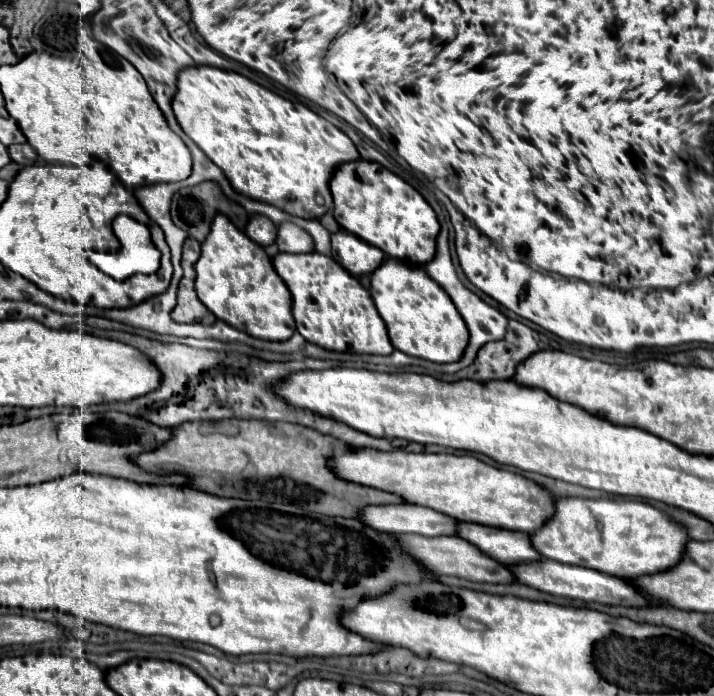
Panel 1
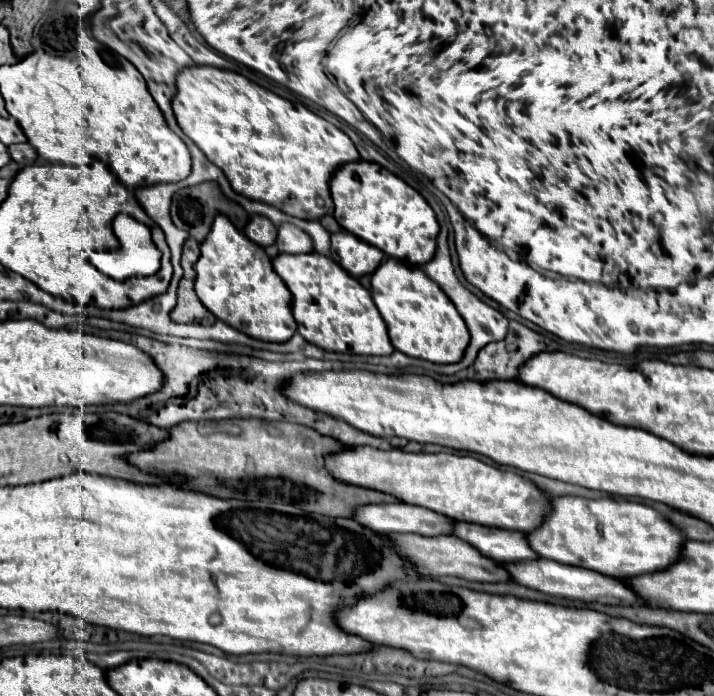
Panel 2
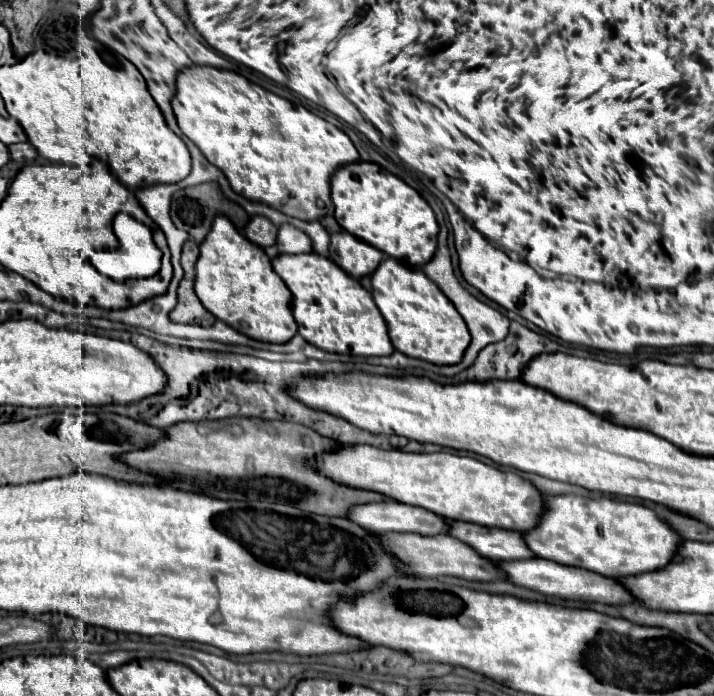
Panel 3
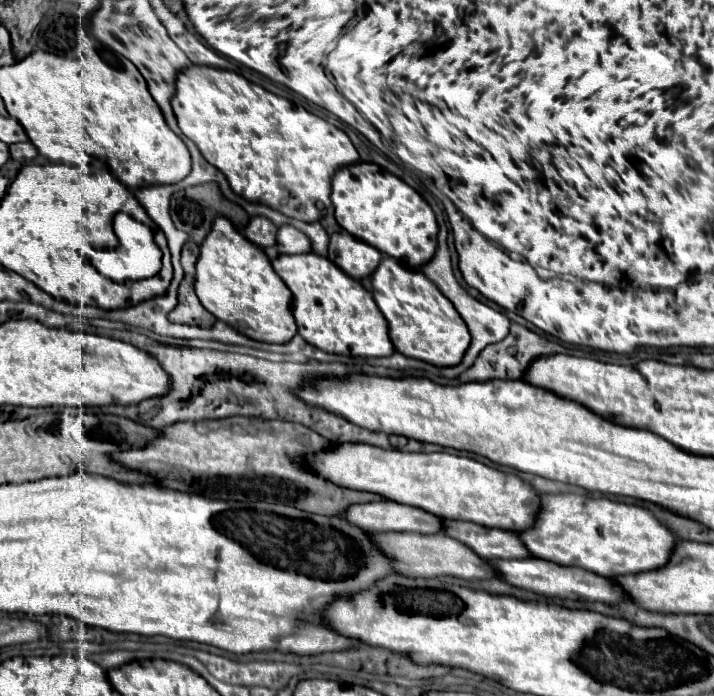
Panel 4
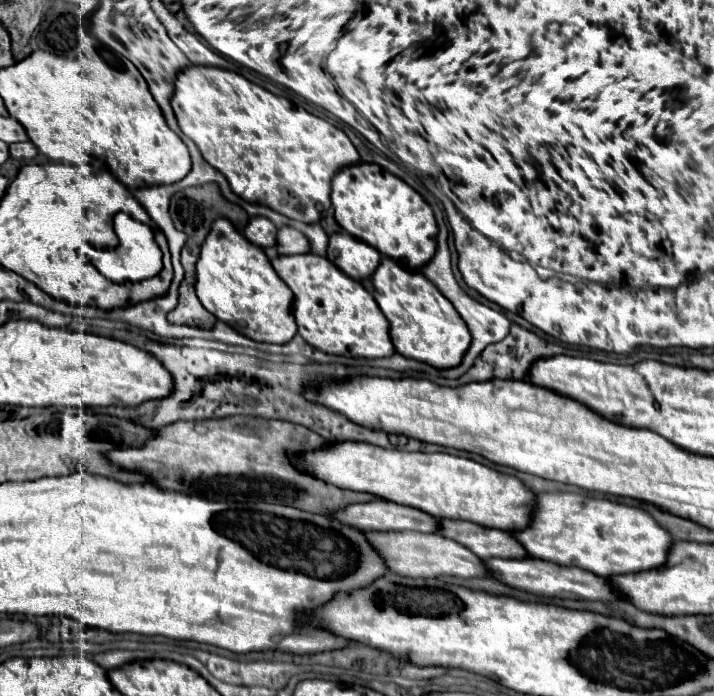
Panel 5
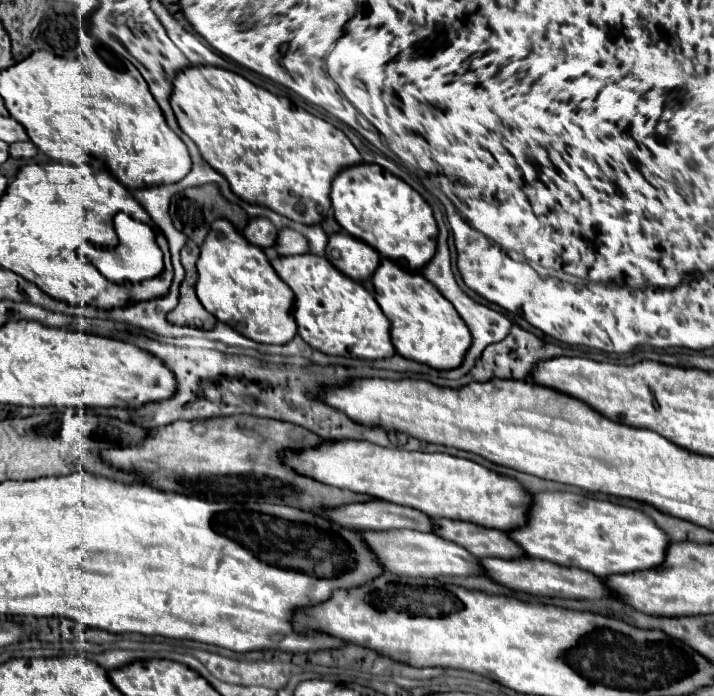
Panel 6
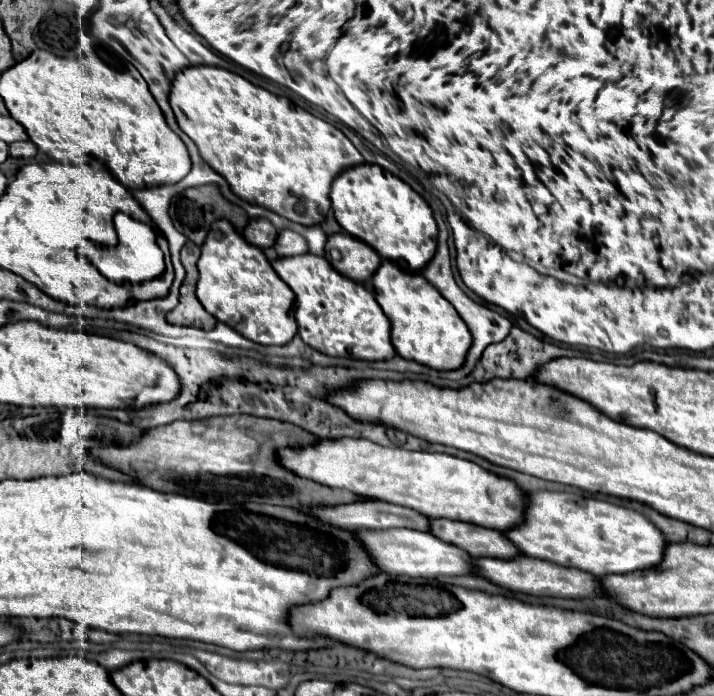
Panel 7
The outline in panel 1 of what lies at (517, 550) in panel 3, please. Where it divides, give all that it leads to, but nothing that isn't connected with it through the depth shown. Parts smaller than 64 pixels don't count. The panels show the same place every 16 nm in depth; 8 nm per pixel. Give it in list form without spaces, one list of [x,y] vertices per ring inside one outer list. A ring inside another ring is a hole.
[[[462,522],[458,526],[458,536],[476,544],[484,554],[502,564],[524,564],[544,558],[532,548],[532,544],[528,544],[528,534],[524,532]]]

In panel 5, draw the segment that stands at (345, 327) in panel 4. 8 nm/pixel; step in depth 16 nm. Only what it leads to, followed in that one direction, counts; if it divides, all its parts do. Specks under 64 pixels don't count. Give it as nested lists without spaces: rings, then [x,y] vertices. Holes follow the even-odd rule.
[[[318,254],[278,256],[272,260],[276,274],[294,292],[294,318],[298,334],[314,348],[328,354],[384,358],[392,356],[394,348],[388,336],[388,320],[380,312],[372,294],[350,276],[344,276],[328,258]]]

